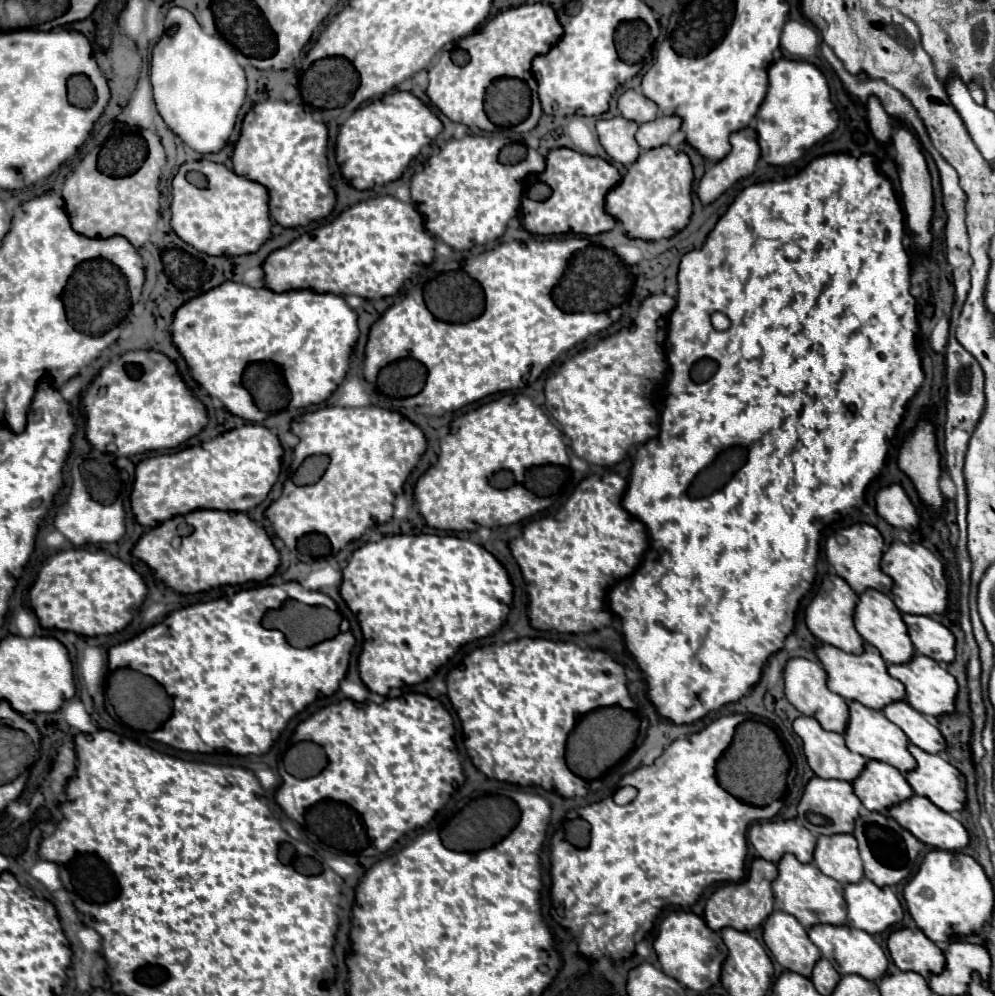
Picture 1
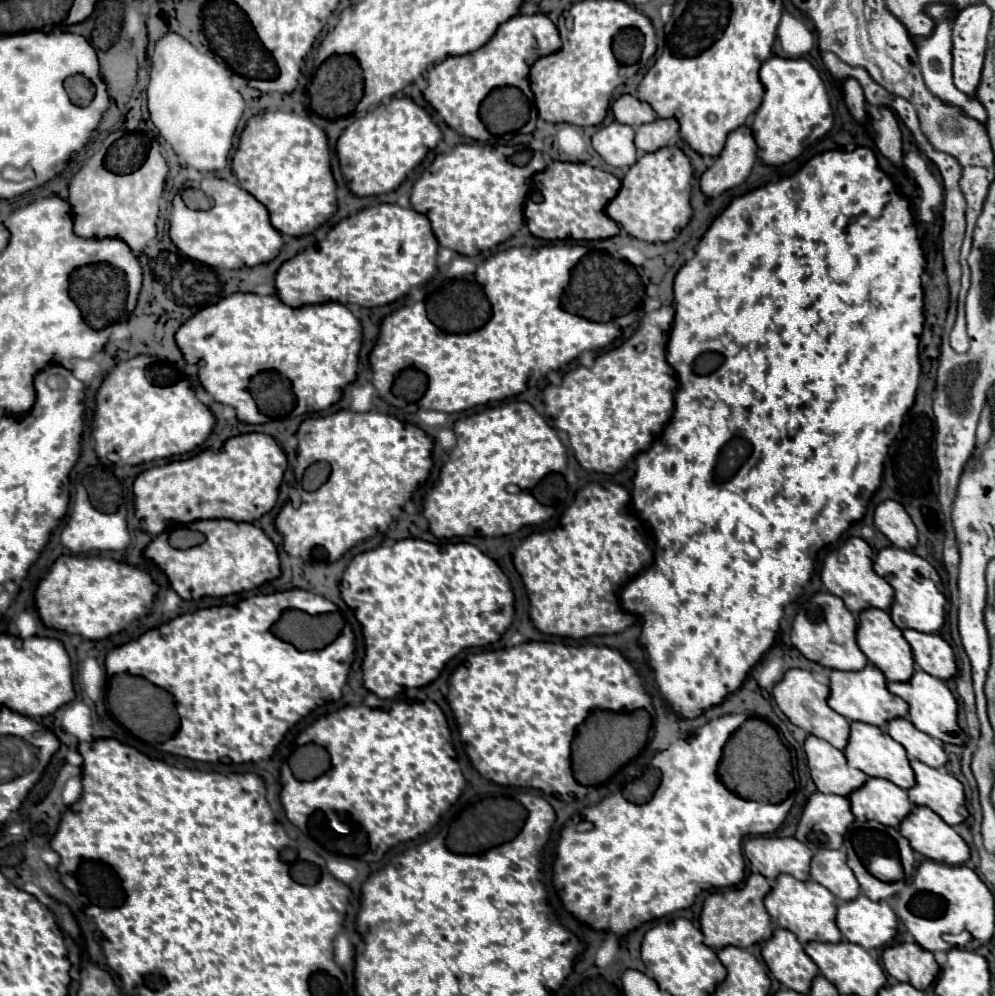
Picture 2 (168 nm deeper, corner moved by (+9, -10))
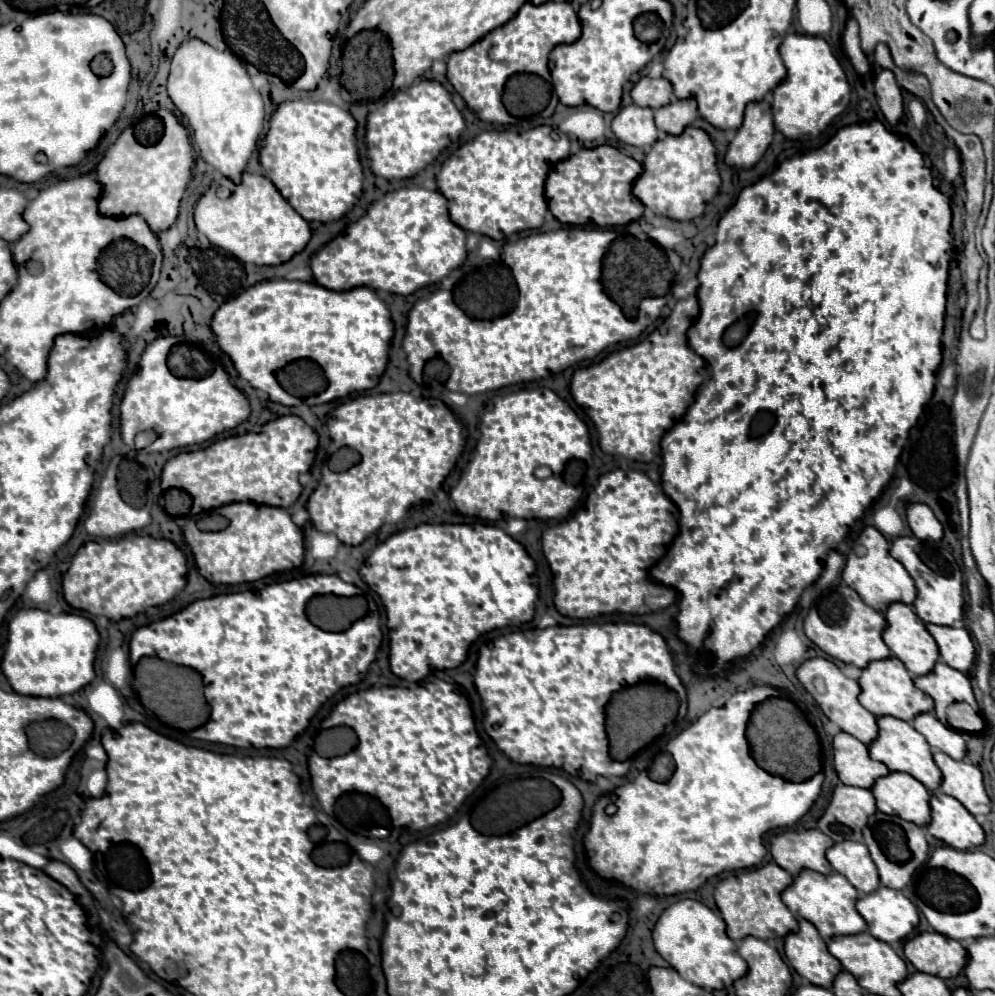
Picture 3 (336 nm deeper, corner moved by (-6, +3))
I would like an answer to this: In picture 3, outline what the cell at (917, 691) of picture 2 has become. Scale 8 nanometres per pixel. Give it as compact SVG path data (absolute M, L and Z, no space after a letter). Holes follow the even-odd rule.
M938 661L928 675L916 677L914 685L934 699L934 713L942 723L946 723L946 705L954 701L970 703L978 711L968 677L942 661Z

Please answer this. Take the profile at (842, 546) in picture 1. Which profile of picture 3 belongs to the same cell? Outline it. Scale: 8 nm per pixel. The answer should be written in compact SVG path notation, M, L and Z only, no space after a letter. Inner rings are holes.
M866 527L854 541L854 547L846 559L846 567L842 571L842 579L846 581L848 587L856 589L856 593L868 607L880 613L884 613L892 603L900 601L912 605L916 599L916 585L912 577L908 577L908 571L896 559L890 557L888 541L876 527Z

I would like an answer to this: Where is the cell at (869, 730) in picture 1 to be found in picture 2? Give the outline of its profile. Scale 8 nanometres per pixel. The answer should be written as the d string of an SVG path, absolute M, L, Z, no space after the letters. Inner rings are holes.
M851 722L849 744L843 752L845 752L845 758L847 758L849 766L859 768L867 776L877 776L877 778L891 780L893 784L897 784L903 790L907 790L915 784L915 776L913 776L913 770L909 766L905 748L899 742L895 742L887 732L883 732L879 726L865 724L865 722Z

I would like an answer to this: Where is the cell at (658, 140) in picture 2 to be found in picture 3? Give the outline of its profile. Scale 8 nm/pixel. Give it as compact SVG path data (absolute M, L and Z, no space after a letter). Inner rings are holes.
M678 99L654 111L656 127L670 135L680 135L698 117L696 99Z

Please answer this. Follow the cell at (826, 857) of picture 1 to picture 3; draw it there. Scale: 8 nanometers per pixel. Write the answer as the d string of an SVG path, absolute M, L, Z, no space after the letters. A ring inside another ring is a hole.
M842 841L826 853L830 865L844 875L862 895L874 893L880 887L880 877L874 861L870 859L868 847L856 841Z

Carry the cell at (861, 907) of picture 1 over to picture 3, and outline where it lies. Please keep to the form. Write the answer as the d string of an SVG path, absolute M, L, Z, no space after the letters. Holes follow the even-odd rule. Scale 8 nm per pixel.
M878 887L874 893L862 895L856 909L866 919L868 933L884 943L904 941L920 923L912 901L902 891L888 887Z

